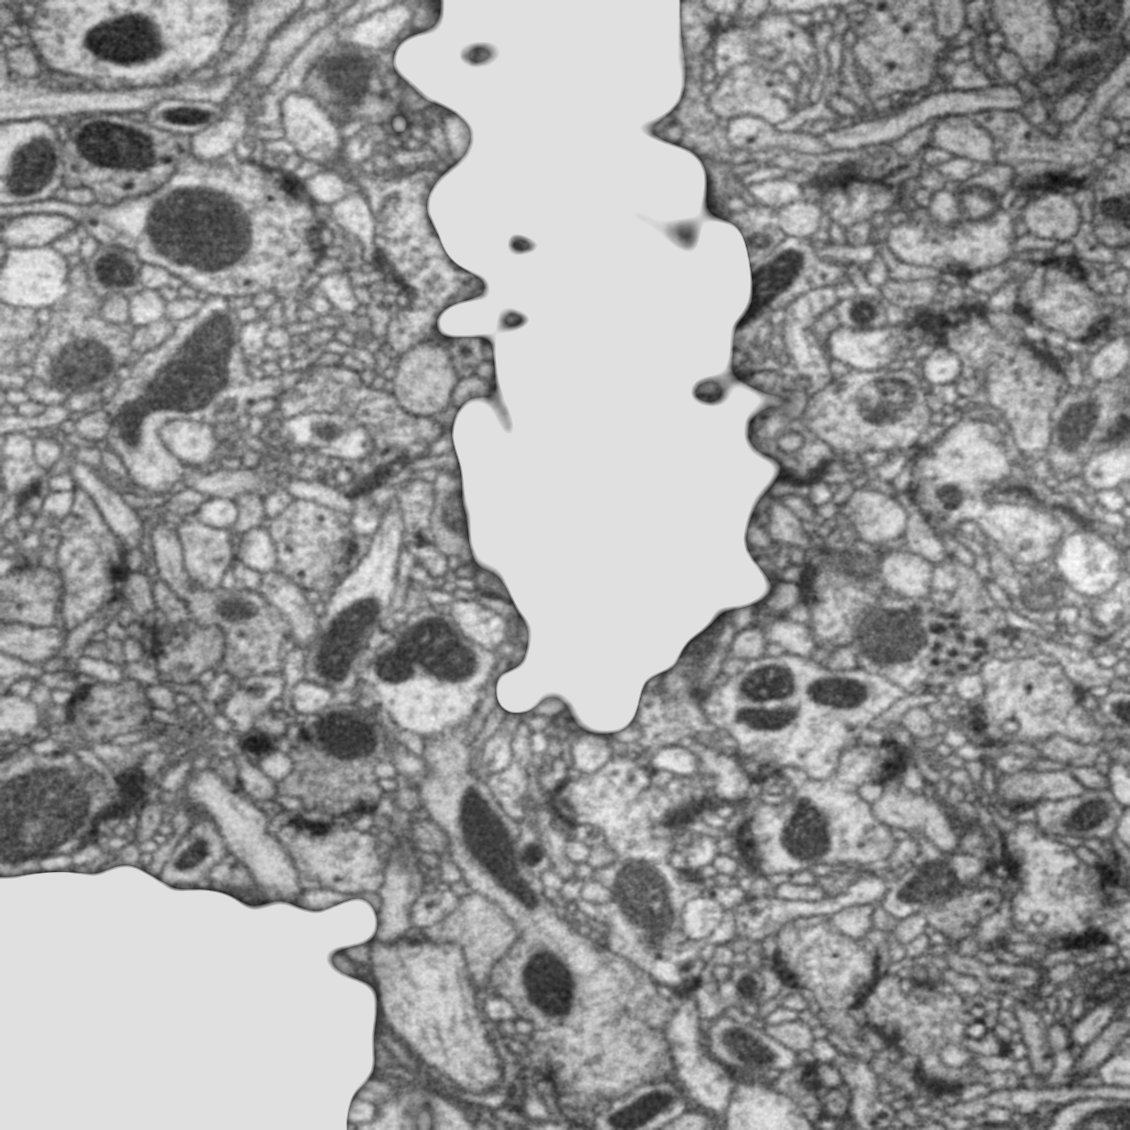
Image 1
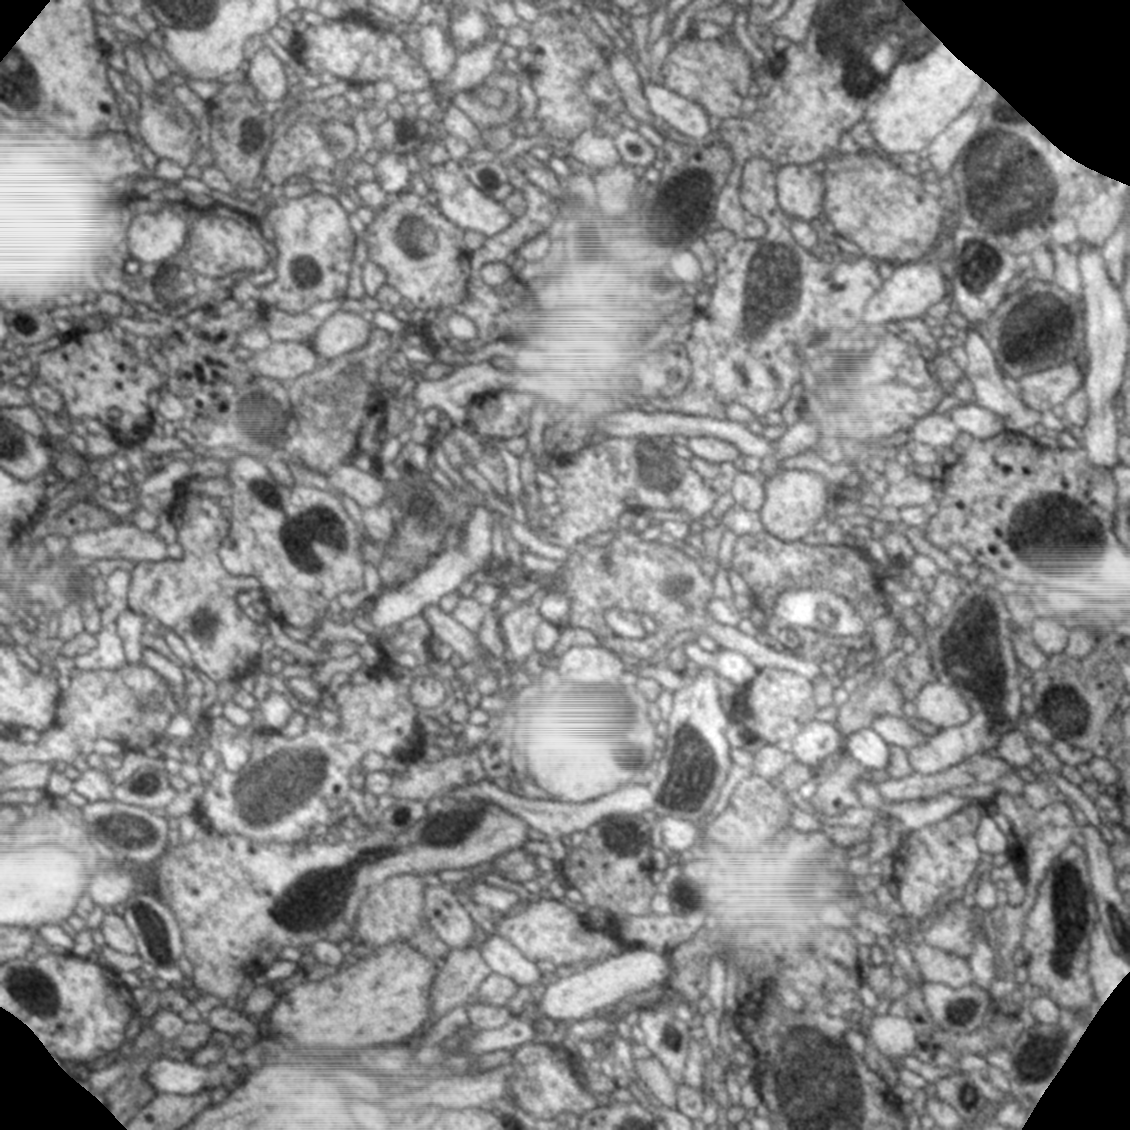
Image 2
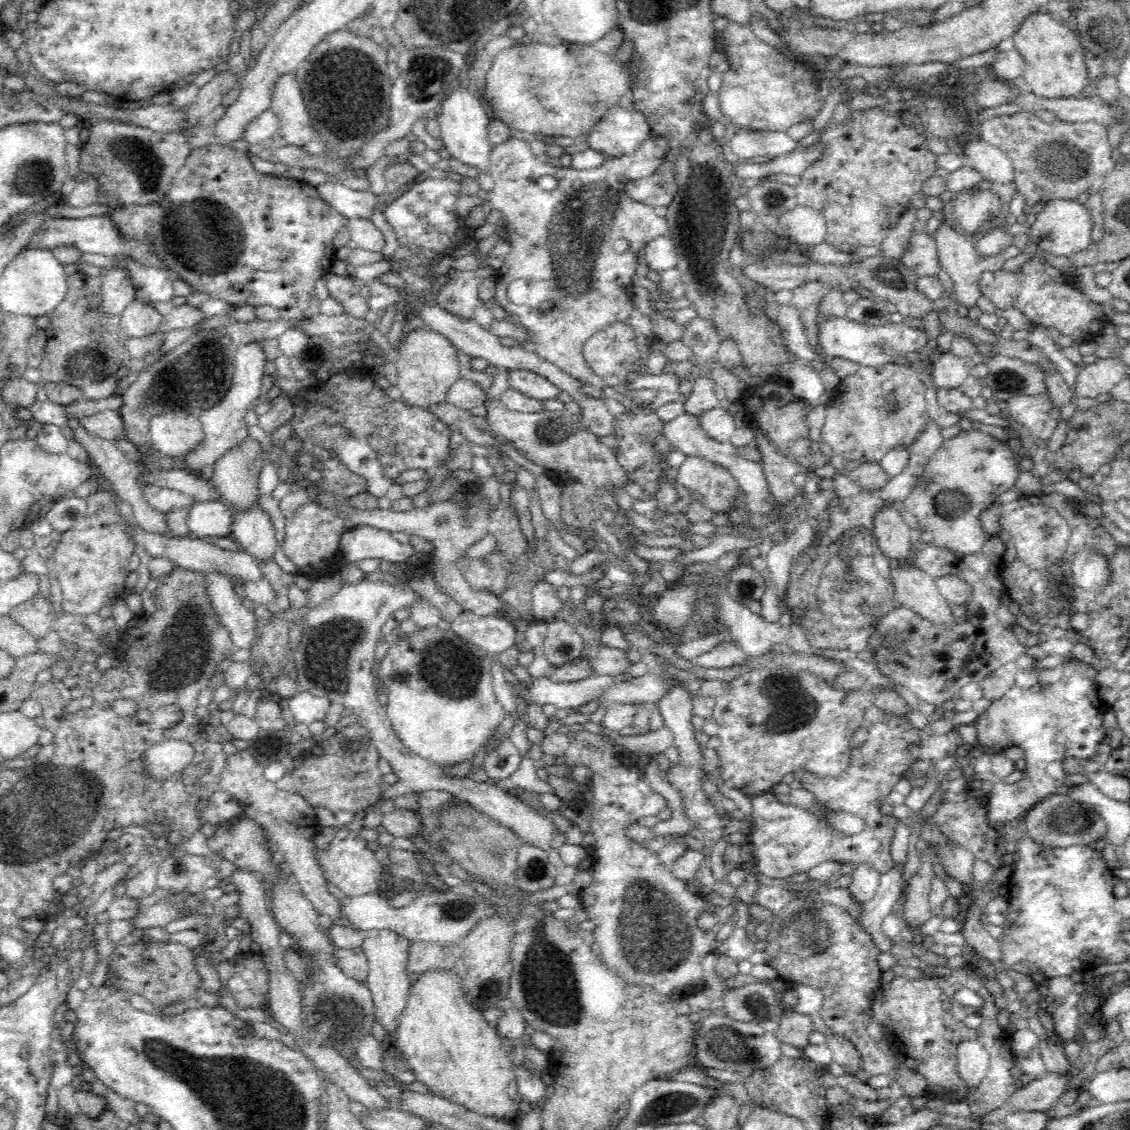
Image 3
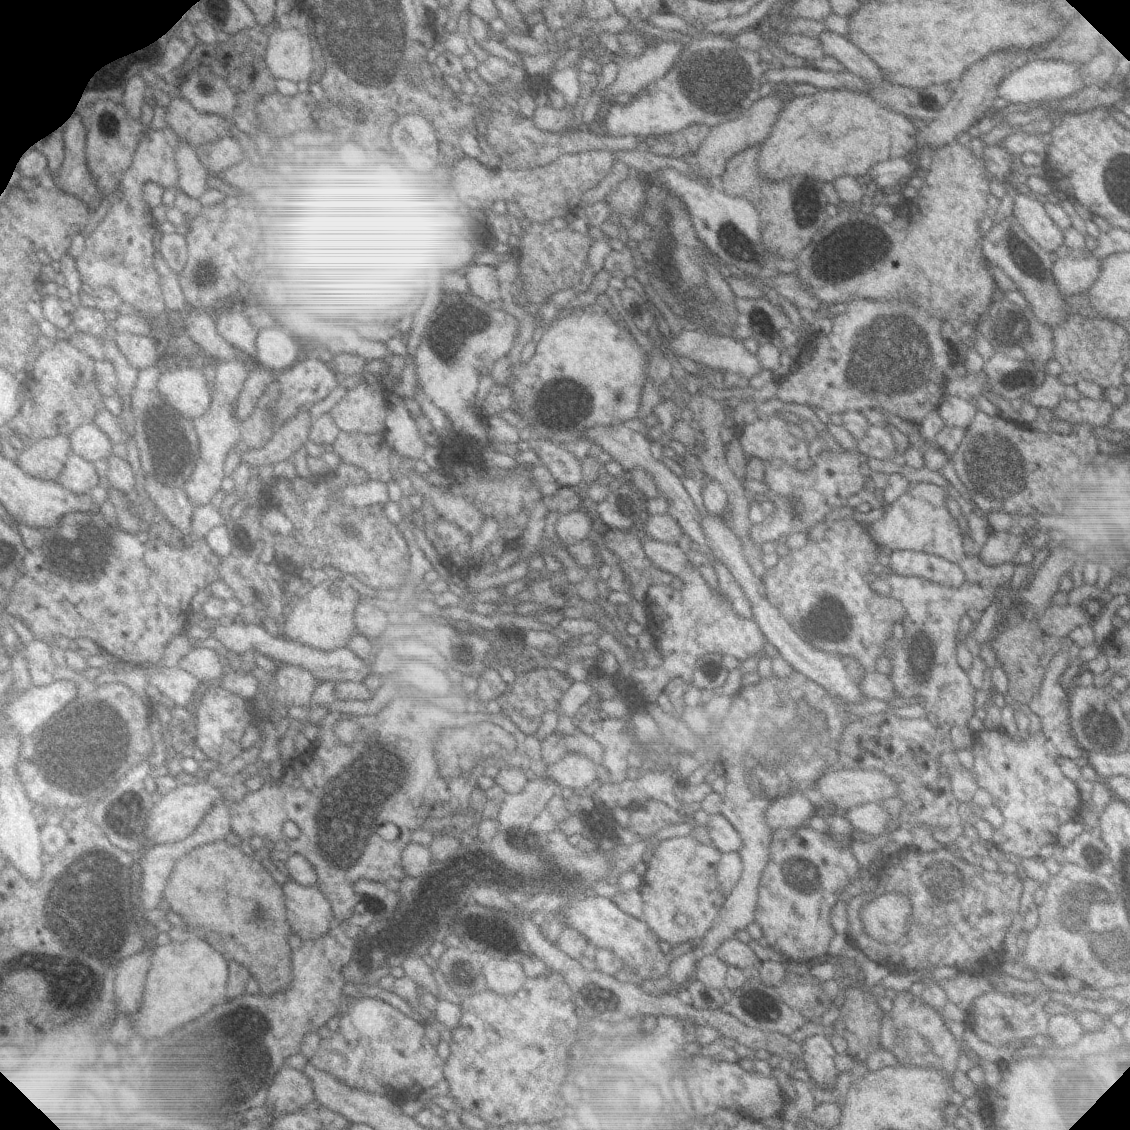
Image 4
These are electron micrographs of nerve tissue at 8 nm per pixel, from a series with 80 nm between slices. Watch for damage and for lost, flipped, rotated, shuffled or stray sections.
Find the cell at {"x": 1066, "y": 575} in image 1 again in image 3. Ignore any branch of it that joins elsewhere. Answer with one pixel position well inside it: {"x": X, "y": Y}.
{"x": 1089, "y": 571}

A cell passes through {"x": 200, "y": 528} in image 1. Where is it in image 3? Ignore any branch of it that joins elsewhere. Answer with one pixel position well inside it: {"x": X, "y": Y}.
{"x": 239, "y": 619}

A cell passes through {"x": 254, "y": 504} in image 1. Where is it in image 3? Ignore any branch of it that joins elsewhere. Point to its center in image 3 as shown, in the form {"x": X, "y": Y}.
{"x": 237, "y": 475}

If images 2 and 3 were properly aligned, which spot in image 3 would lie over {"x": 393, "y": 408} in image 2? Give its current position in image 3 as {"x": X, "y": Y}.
{"x": 797, "y": 550}

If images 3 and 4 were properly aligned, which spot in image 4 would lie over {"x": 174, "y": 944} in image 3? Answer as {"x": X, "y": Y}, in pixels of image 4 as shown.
{"x": 546, "y": 21}

